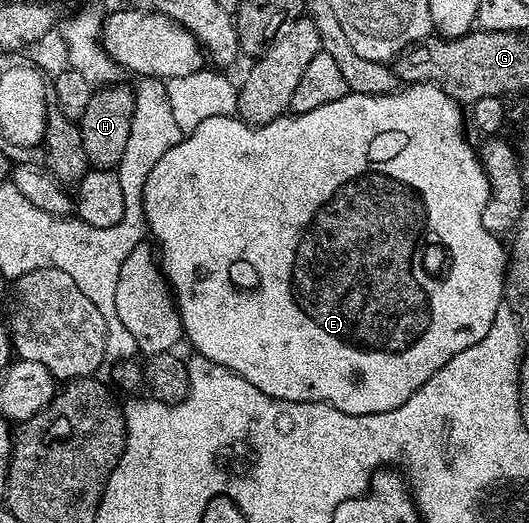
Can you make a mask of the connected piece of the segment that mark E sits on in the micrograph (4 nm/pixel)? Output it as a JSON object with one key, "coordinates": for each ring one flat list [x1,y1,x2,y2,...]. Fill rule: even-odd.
{"coordinates":[[412,83,402,89,396,89,390,95,356,95,348,93,341,97,341,101,329,101,329,105,321,105,321,109,313,109,309,113,285,114,279,119,269,121,260,127,251,127,248,123,235,115,225,117,209,117,197,125,197,129,186,132,179,143,168,149,148,177,147,188,144,191,144,209,147,214,147,230,150,238,157,244,158,254,161,256,163,274,167,276,168,283,173,288,173,294,177,300,179,316,183,322,183,334,186,342,195,346,194,350,204,355,210,363,216,363,222,367,228,367,233,373,245,377,249,385,257,385,261,393,265,393,271,399,284,399,285,401,297,401,298,403,328,403,333,409,341,409,341,413,353,413,354,415,368,415,369,413,385,413,389,409,397,409,441,369,461,349,469,349,469,345,477,345,485,333,489,333,489,325,493,325,493,317,497,317,497,309,505,302,505,280,507,278,508,248,500,236,489,233,483,224,483,210,491,196,489,181,485,177,483,163,477,157,476,148,471,147,467,135,463,132,463,119,465,123,465,111,455,99,446,94,435,83],[183,223,187,223,187,231,227,231,227,235,159,235,159,231,167,231,167,227,175,227,175,231,183,231]]}

